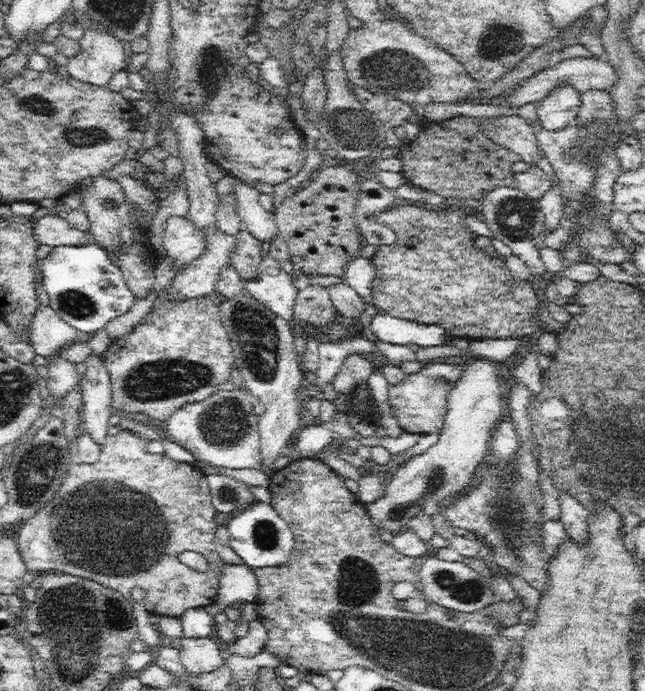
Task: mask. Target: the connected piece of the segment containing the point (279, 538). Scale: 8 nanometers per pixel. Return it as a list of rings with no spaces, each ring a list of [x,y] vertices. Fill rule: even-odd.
[[[257,500],[250,503],[243,512],[231,515],[226,526],[229,545],[250,570],[280,566],[289,561],[295,545],[293,531],[270,503]]]

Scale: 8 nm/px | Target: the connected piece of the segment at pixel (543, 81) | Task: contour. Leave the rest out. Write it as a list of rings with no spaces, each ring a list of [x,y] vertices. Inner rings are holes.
[[[575,57],[565,60],[555,60],[552,65],[544,69],[542,72],[531,76],[526,82],[523,82],[520,86],[517,86],[512,94],[505,96],[506,102],[513,107],[519,107],[524,104],[532,102],[538,104],[541,100],[544,100],[546,96],[552,92],[553,88],[556,88],[562,83],[570,83],[574,85],[576,91],[580,94],[589,91],[590,89],[604,90],[608,87],[612,88],[613,84],[617,81],[617,72],[606,58],[596,57]]]

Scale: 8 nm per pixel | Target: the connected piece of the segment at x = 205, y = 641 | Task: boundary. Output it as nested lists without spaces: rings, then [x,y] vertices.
[[[209,636],[182,638],[179,655],[183,669],[192,675],[219,669],[225,663],[225,659],[222,658],[222,648],[219,641]]]

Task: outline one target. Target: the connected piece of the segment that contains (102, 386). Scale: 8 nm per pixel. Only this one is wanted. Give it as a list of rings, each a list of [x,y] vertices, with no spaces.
[[[92,354],[84,360],[86,372],[79,387],[83,394],[81,422],[86,433],[102,448],[108,438],[108,419],[112,416],[112,382],[101,356]]]

